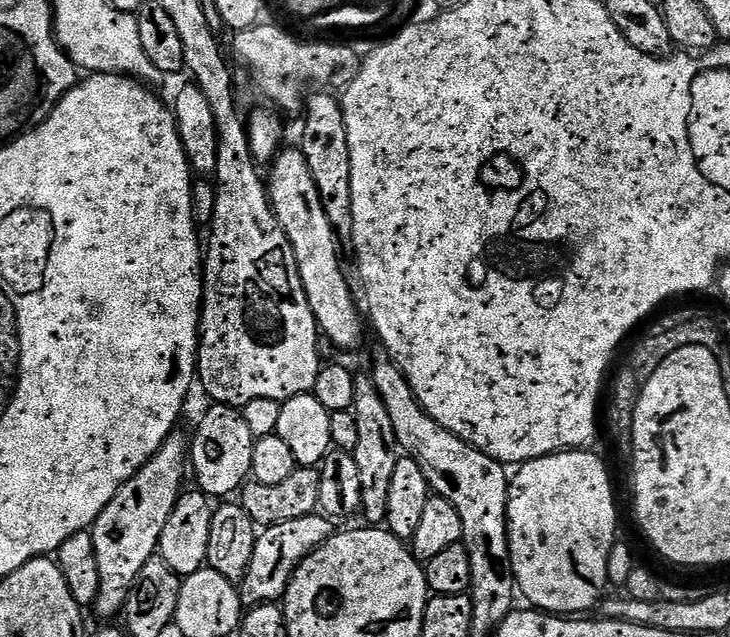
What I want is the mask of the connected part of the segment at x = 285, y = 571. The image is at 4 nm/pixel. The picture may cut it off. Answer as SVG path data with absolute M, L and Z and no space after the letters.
M323 514L306 518L294 518L294 522L282 522L263 529L257 535L254 558L250 558L250 570L240 580L240 603L245 609L259 604L274 604L284 599L284 591L292 581L296 568L315 548L320 548L334 535L333 521Z

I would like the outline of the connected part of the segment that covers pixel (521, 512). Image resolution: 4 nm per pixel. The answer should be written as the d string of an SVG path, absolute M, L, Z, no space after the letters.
M565 450L552 452L549 456L539 456L528 460L515 469L508 486L508 541L510 542L510 558L512 569L516 575L516 587L519 595L524 596L531 607L553 614L588 614L592 607L599 605L605 599L604 588L609 587L606 558L613 544L618 539L616 533L616 496L612 493L612 480L608 477L608 468L595 456L592 450Z

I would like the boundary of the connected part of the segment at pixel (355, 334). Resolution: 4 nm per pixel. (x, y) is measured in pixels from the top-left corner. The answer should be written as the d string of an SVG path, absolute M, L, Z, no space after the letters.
M287 150L281 151L279 155L277 155L276 159L271 161L270 168L272 168L272 173L267 173L266 176L266 187L268 189L268 198L271 203L272 209L274 210L274 214L278 218L278 222L282 226L282 230L286 234L286 238L290 242L290 246L294 250L294 258L298 262L298 274L302 278L302 290L306 290L306 302L310 302L310 310L314 314L314 318L316 319L317 329L322 333L323 339L325 341L328 340L333 344L336 348L356 348L360 343L364 340L364 324L366 328L366 320L362 315L362 308L356 305L356 300L352 297L352 288L348 285L348 280L344 277L344 268L340 265L340 252L336 249L338 247L338 239L336 232L332 228L330 224L330 219L328 219L326 212L323 209L322 202L319 198L318 188L315 186L314 178L311 177L310 170L307 168L306 158L303 156L300 150L294 150L294 152L287 152Z

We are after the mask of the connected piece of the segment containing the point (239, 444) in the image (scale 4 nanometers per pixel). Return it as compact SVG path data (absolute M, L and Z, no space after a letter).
M213 403L211 405L212 409L209 410L208 413L205 414L204 417L200 420L200 425L196 428L196 437L193 435L190 440L190 468L196 471L196 484L195 487L199 489L199 491L203 492L205 496L209 498L217 498L216 496L224 496L220 498L228 498L231 494L239 493L240 489L244 487L246 481L252 475L252 445L254 443L254 437L250 434L250 426L246 426L246 418L244 417L243 411L239 408L231 408L228 404L218 404Z

